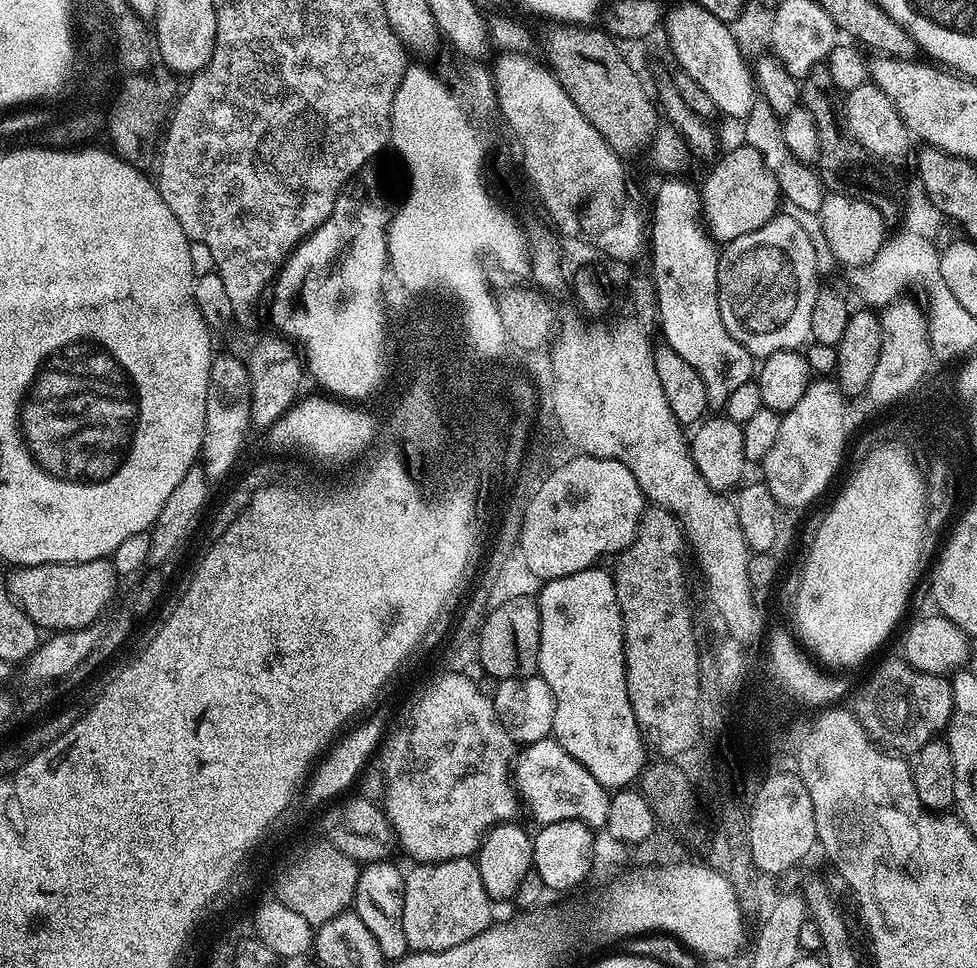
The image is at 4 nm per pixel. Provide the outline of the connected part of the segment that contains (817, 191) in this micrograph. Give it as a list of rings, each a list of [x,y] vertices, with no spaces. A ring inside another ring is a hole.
[[[758,96],[751,106],[750,114],[743,121],[744,140],[743,143],[750,148],[758,150],[766,162],[767,168],[775,176],[779,184],[783,199],[792,208],[809,210],[810,213],[818,214],[826,195],[826,190],[819,178],[819,173],[800,159],[790,150],[786,144],[783,123],[779,113],[773,110],[764,97]]]

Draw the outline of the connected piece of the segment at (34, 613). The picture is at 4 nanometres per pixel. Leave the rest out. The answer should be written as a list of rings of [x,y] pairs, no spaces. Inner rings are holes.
[[[105,558],[103,560],[95,560],[94,562],[78,562],[77,564],[26,564],[23,566],[16,566],[11,569],[12,573],[6,576],[8,582],[8,593],[11,594],[13,600],[16,601],[16,605],[23,610],[24,613],[31,618],[36,624],[36,627],[41,630],[47,630],[49,633],[55,634],[57,632],[69,632],[75,628],[91,628],[97,623],[96,619],[104,612],[104,607],[112,600],[112,595],[116,592],[116,583],[118,583],[118,577],[116,574],[116,568],[112,564],[111,559]]]

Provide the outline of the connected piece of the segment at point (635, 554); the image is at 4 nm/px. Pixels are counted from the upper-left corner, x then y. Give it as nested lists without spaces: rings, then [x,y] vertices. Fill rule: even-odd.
[[[648,506],[644,509],[644,515],[640,518],[640,525],[636,531],[634,542],[625,548],[623,552],[615,557],[614,579],[616,582],[616,593],[618,594],[618,606],[622,614],[624,623],[624,665],[626,666],[626,690],[630,698],[630,706],[634,710],[636,725],[640,728],[640,734],[644,737],[647,747],[652,748],[654,753],[661,757],[678,752],[685,745],[692,744],[696,738],[696,715],[698,699],[698,680],[699,680],[699,643],[696,632],[692,629],[692,612],[688,609],[688,592],[684,589],[684,560],[680,555],[686,548],[686,532],[676,515],[668,509],[659,506]]]

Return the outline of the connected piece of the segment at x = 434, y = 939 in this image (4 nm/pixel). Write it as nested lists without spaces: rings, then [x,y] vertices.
[[[475,859],[420,862],[412,867],[416,868],[407,869],[404,877],[404,905],[402,906],[402,930],[406,930],[406,942],[412,952],[450,950],[492,927],[494,904],[486,894],[486,886],[482,886],[482,878],[476,869]]]

